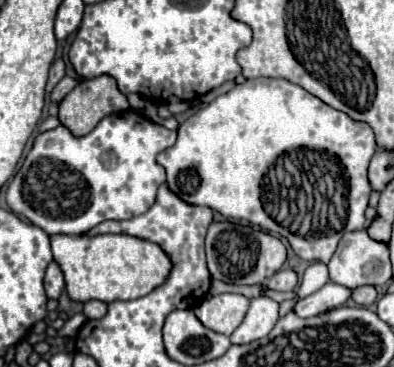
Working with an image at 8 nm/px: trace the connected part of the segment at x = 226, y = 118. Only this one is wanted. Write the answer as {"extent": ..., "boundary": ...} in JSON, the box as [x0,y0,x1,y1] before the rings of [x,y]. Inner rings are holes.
{"extent":[157,78,377,262],"boundary":[[[253,78],[253,80],[245,80],[243,84],[237,84],[233,90],[229,90],[227,94],[215,98],[211,104],[207,104],[205,108],[201,108],[199,112],[195,112],[193,116],[189,116],[177,130],[177,142],[159,152],[157,162],[165,168],[167,172],[167,186],[173,194],[177,194],[183,202],[187,204],[195,204],[195,206],[207,206],[219,214],[223,214],[225,218],[237,218],[237,220],[247,220],[253,222],[257,226],[261,226],[265,232],[273,232],[273,234],[281,234],[289,240],[293,252],[303,258],[303,260],[319,260],[319,262],[329,262],[329,258],[333,256],[341,234],[343,232],[353,232],[353,230],[363,230],[367,226],[365,220],[365,210],[369,206],[369,196],[371,196],[371,186],[367,180],[367,166],[371,156],[377,150],[377,142],[373,136],[373,130],[369,124],[365,122],[357,122],[351,116],[347,116],[341,110],[335,110],[331,106],[327,106],[325,102],[321,102],[317,96],[309,94],[307,90],[303,90],[301,86],[283,80],[283,78]],[[297,148],[311,148],[311,150],[319,150],[319,152],[329,152],[333,156],[339,158],[341,166],[345,168],[345,180],[347,180],[347,220],[343,224],[341,232],[333,232],[329,236],[321,236],[321,238],[301,238],[299,232],[295,232],[295,222],[293,228],[283,228],[281,224],[277,224],[263,208],[261,202],[261,180],[267,174],[267,170],[275,164],[275,160],[289,152],[289,150],[297,150]]]}

